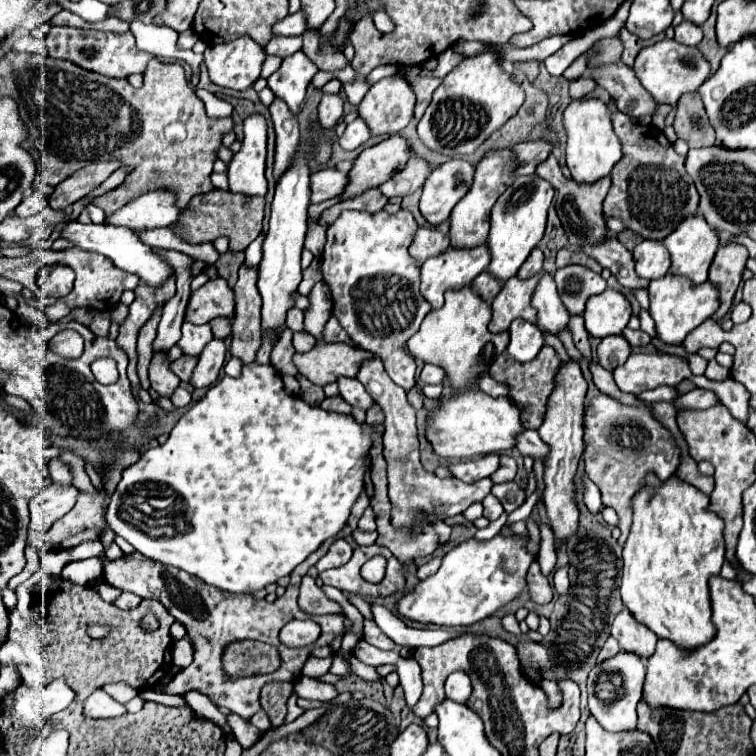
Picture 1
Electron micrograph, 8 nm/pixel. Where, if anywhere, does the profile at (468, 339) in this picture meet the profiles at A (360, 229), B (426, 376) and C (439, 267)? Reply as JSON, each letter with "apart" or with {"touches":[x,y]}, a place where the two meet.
{"A":{"touches":[413,334]},"B":{"touches":[437,365]},"C":{"touches":[446,292]}}

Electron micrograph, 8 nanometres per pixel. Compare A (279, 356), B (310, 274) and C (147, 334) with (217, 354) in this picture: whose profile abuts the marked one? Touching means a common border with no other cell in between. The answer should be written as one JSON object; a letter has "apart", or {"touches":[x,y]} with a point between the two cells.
{"A":"apart","B":"apart","C":"apart"}

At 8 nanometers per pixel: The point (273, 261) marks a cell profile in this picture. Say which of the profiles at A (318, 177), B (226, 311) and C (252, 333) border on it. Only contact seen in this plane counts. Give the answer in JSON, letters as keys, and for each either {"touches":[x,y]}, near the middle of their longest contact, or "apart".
{"A":{"touches":[310,188]},"B":"apart","C":{"touches":[259,295]}}

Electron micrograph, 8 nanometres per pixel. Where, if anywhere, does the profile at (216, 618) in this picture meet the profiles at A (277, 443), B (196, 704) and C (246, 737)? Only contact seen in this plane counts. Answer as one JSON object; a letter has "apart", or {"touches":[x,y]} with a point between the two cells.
{"A":{"touches":[191,574]},"B":{"touches":[204,694]},"C":{"touches":[239,715]}}

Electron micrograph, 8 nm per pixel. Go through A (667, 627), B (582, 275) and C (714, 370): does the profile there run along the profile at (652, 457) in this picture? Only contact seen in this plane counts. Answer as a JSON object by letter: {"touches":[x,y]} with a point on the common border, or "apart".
{"A":{"touches":[636,493]},"B":"apart","C":"apart"}

